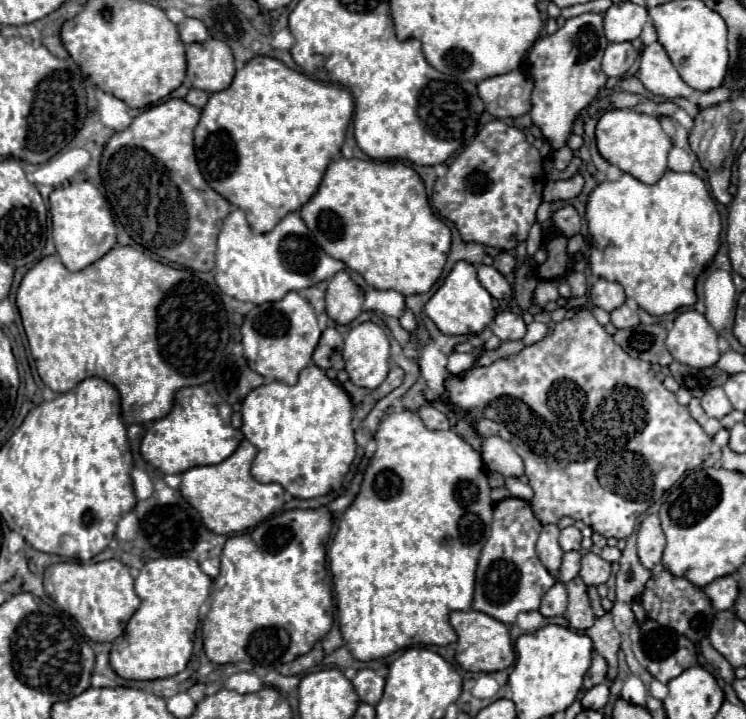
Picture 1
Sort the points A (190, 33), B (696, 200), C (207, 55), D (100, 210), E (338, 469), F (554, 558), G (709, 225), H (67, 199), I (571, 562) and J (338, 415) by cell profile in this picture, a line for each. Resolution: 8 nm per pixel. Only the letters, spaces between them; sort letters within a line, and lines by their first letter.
A
B G
C
D H
E J
F
I

